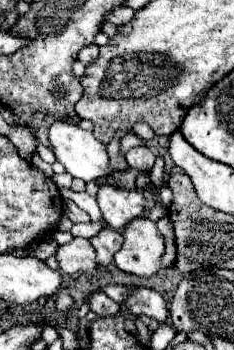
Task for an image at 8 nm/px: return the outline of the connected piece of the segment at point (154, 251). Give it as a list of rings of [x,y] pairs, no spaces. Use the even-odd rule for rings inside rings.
[[[135,218],[125,226],[123,248],[115,254],[119,270],[135,276],[153,276],[159,272],[159,260],[163,256],[163,236],[149,218]]]

